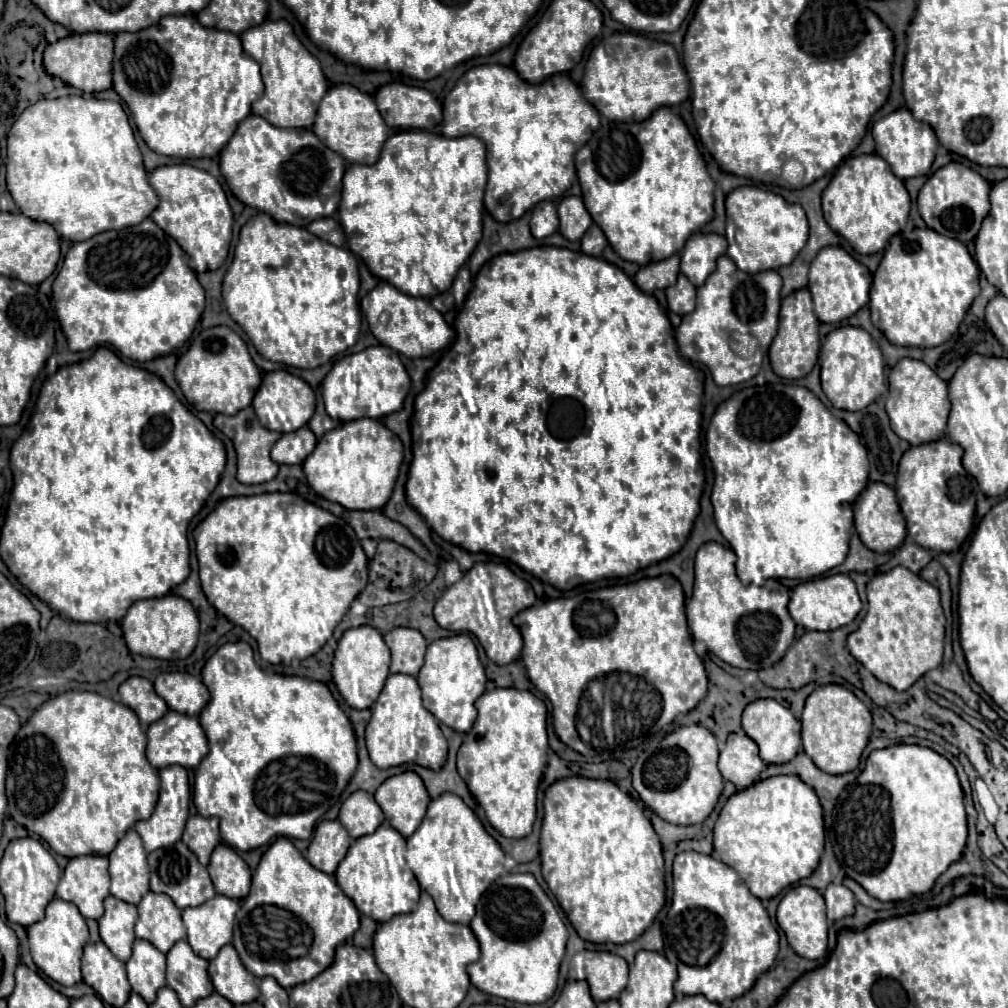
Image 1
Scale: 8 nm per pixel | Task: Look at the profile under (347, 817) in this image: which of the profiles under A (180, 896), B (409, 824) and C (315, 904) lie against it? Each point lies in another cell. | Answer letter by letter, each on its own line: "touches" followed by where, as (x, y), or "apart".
A: apart
B: touches (379, 806)
C: apart

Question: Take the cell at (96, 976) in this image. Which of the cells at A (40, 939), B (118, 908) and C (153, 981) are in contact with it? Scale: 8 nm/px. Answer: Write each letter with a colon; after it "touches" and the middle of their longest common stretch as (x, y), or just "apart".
A: touches (81, 960)
B: touches (111, 952)
C: touches (127, 977)

